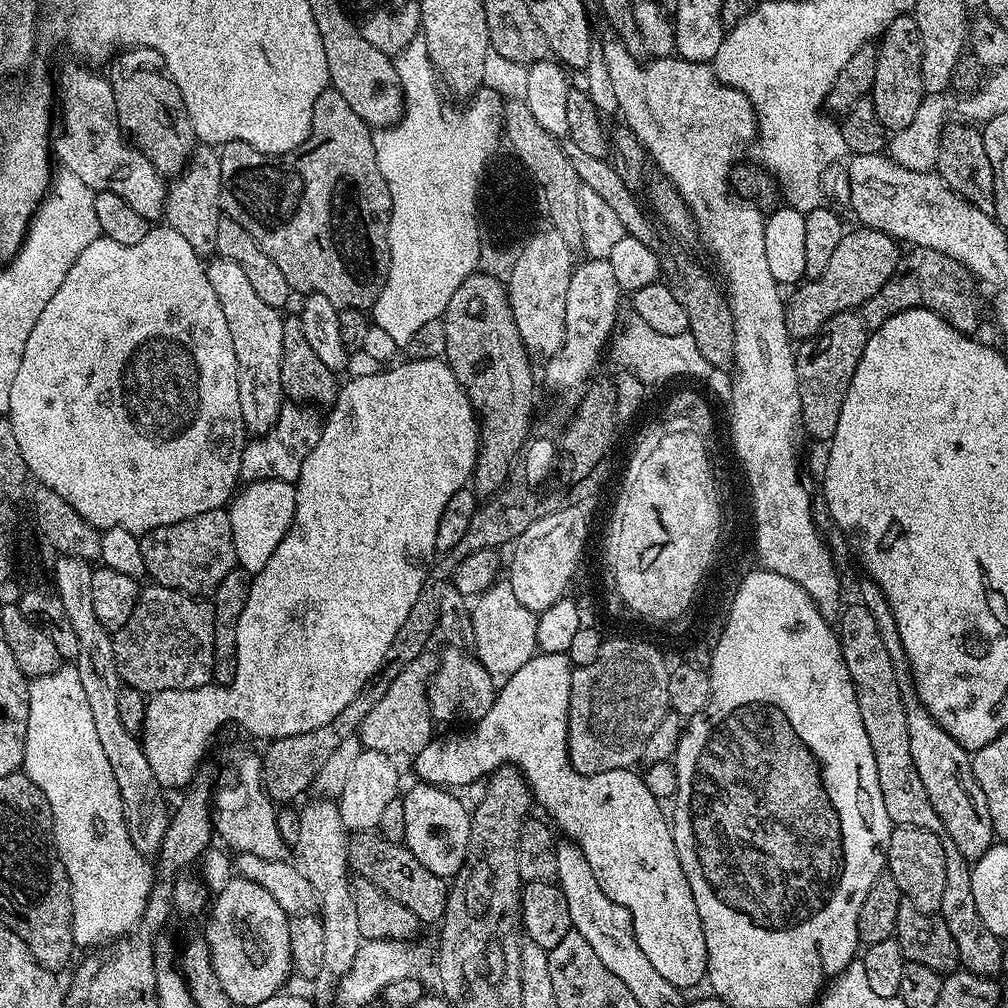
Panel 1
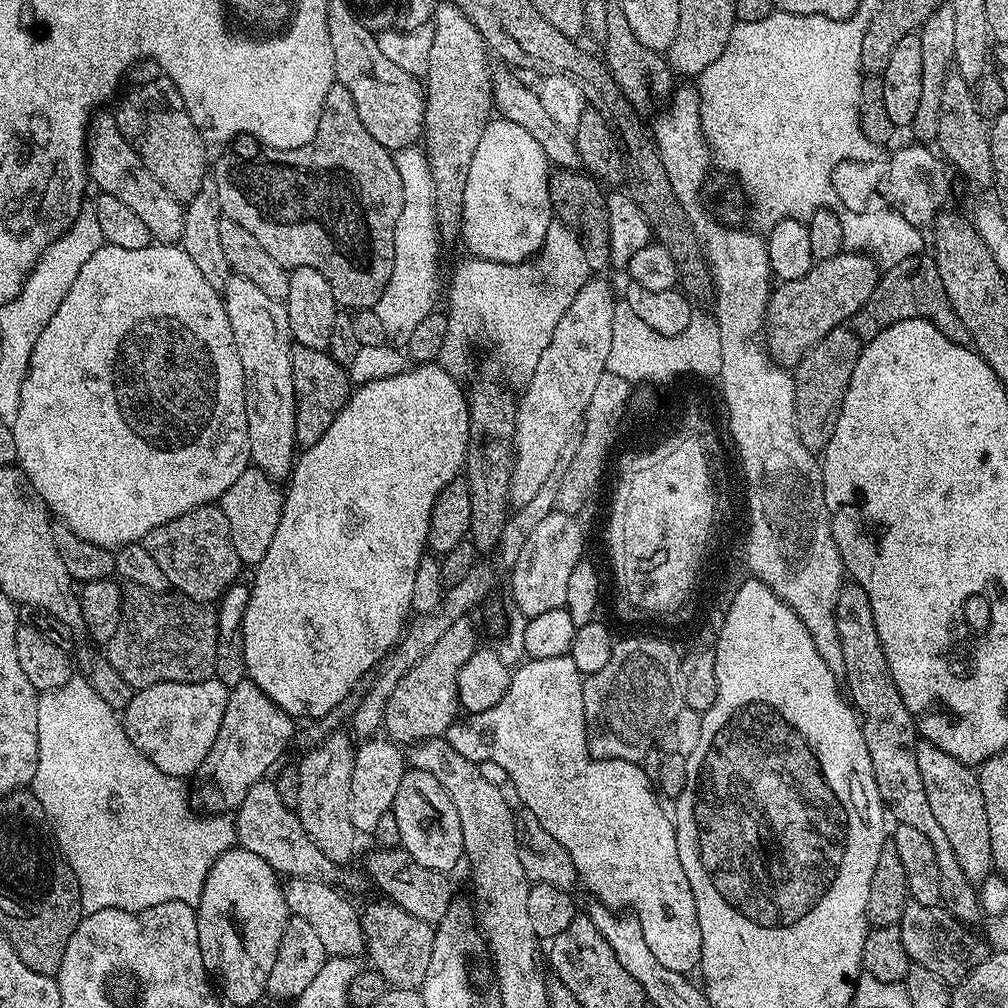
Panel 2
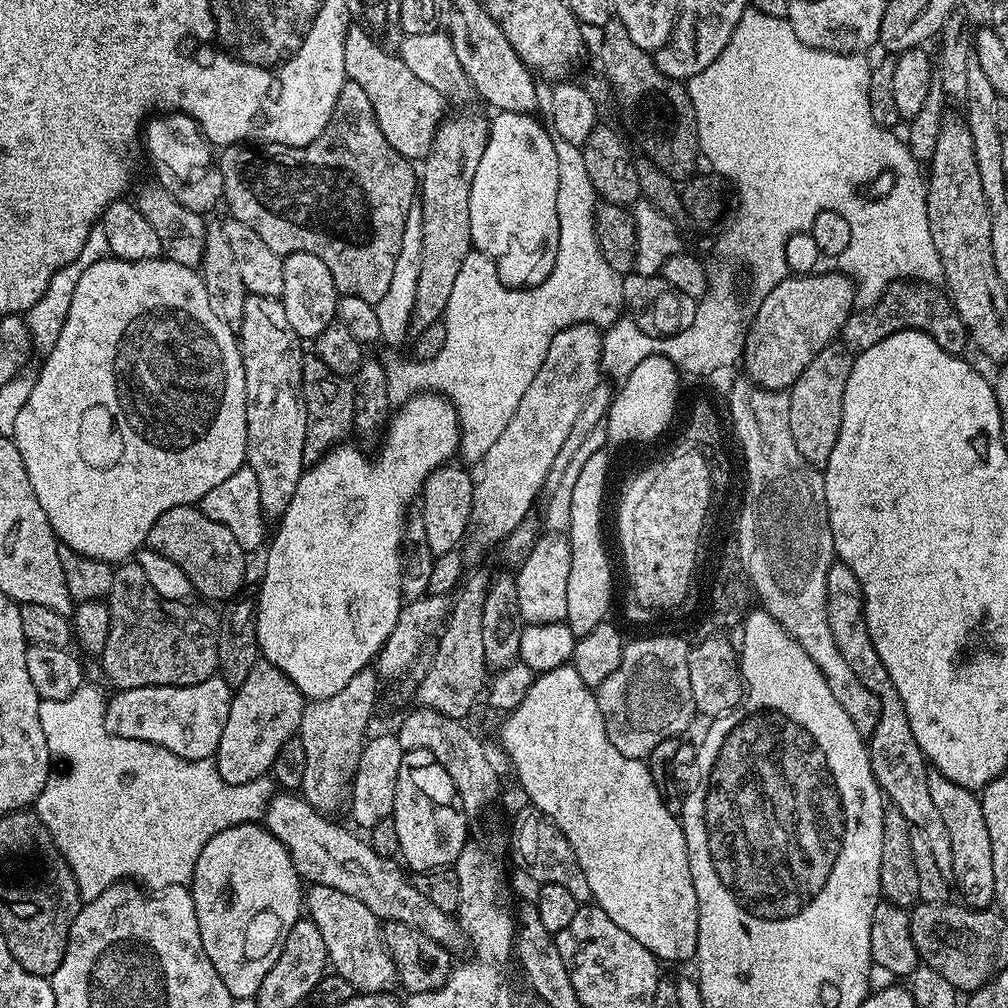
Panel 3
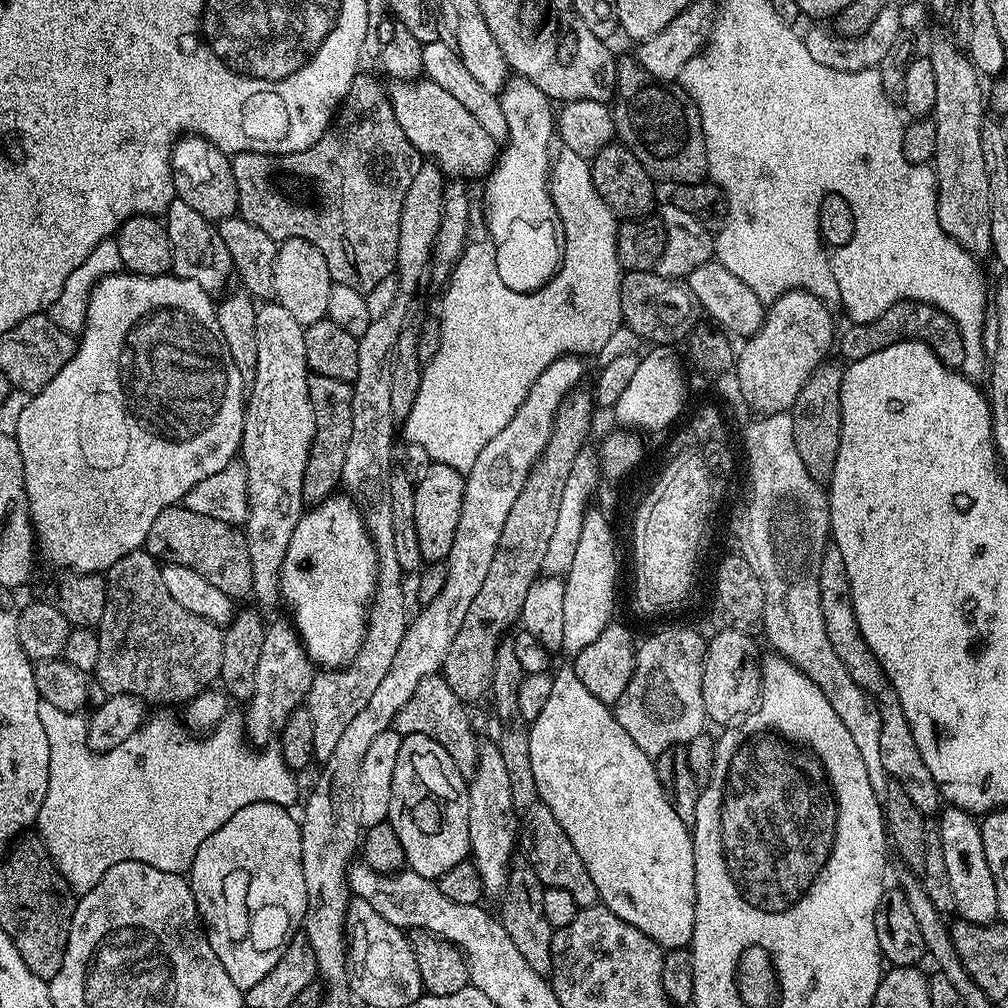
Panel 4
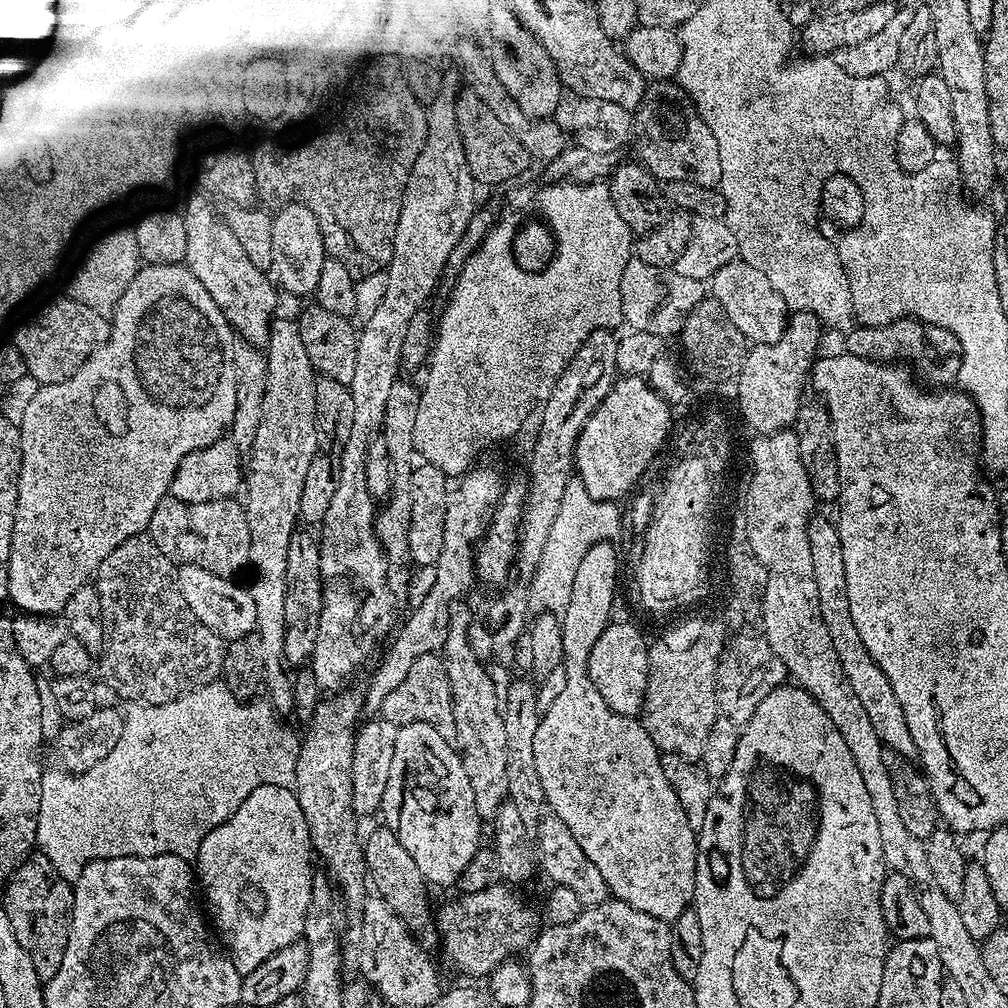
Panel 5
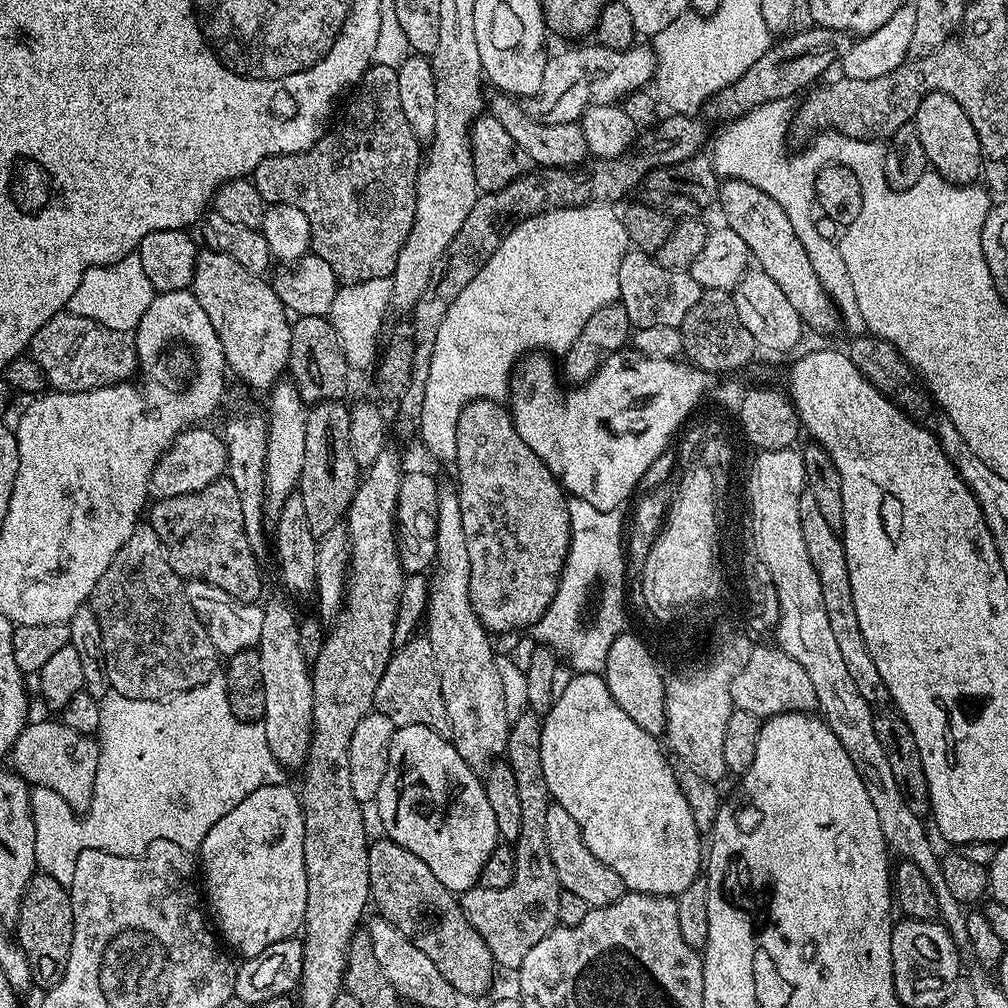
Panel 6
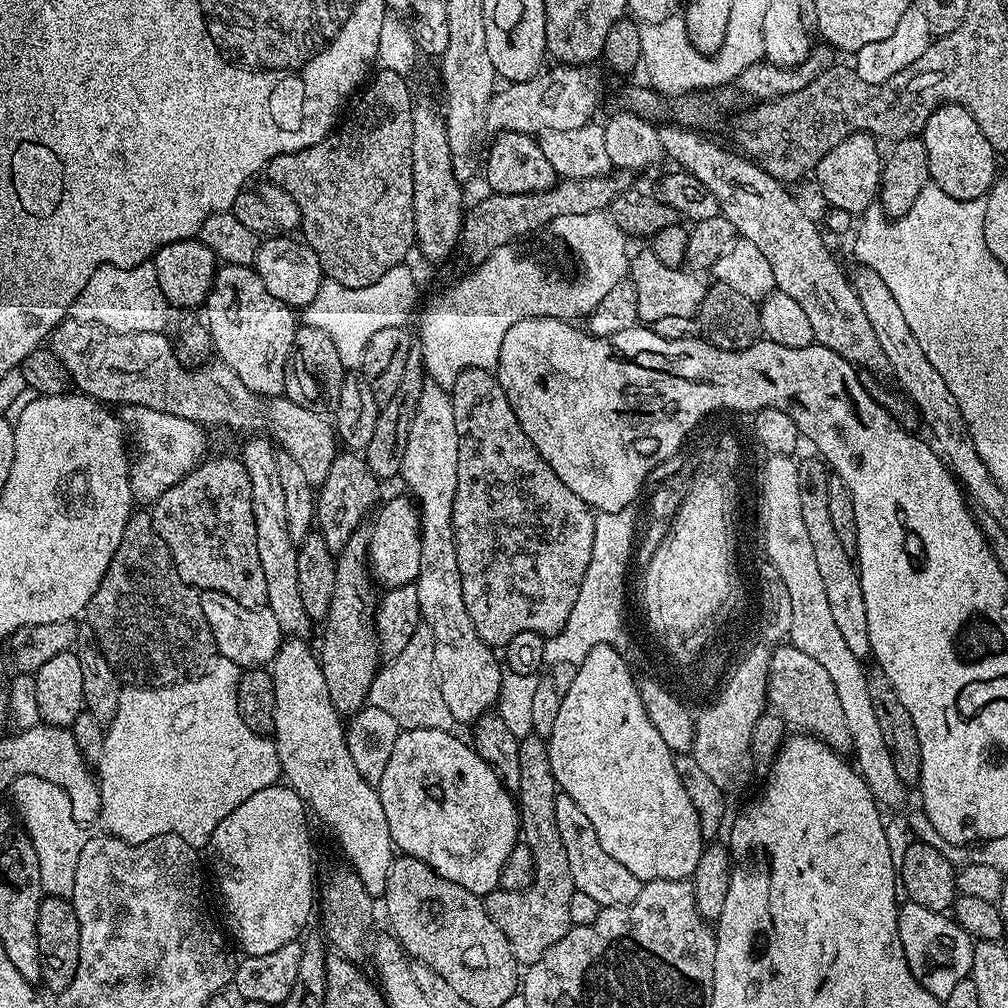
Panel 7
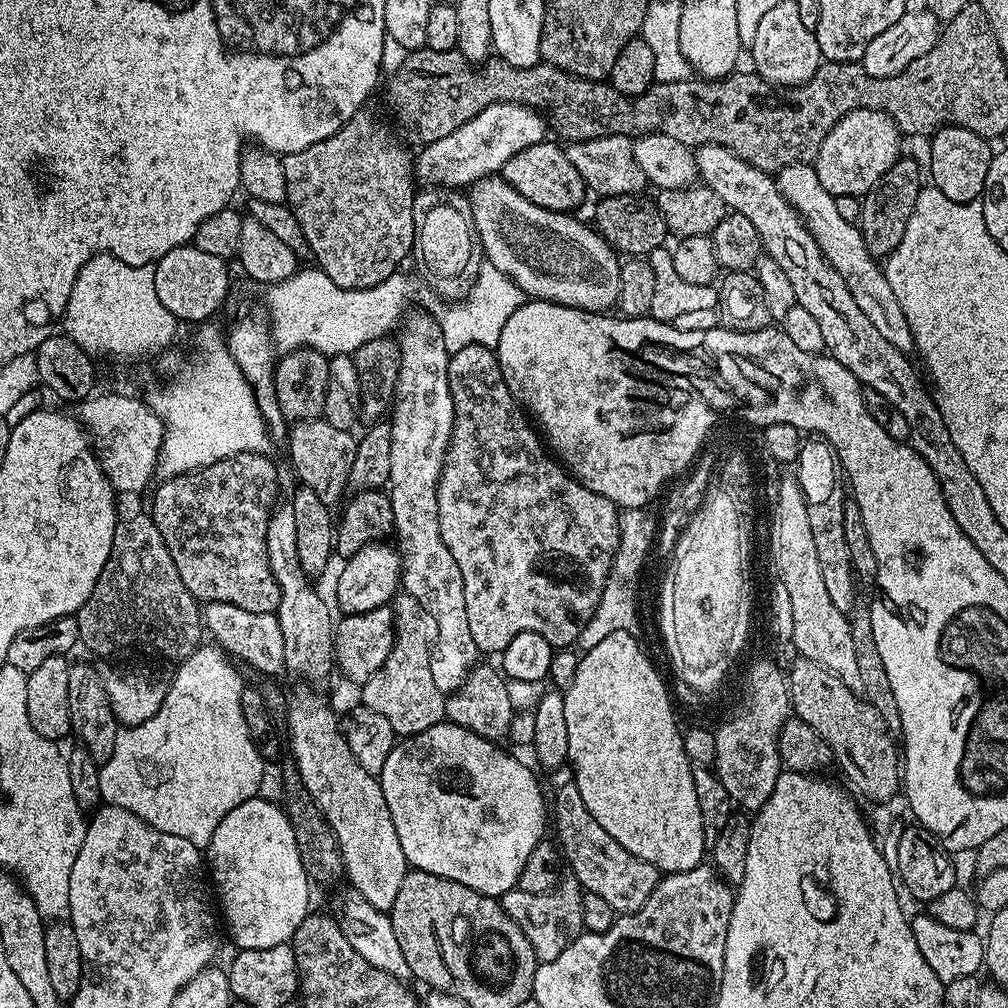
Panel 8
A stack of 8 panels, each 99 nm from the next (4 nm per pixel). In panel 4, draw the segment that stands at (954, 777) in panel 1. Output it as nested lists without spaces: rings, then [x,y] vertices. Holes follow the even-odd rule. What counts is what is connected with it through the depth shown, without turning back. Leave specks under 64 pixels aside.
[[[951,806],[941,807],[938,813],[942,858],[946,862],[946,874],[954,889],[954,912],[959,919],[971,924],[991,924],[1000,915],[998,890],[994,886],[994,874],[986,862],[986,850],[982,846],[980,820],[971,812]]]

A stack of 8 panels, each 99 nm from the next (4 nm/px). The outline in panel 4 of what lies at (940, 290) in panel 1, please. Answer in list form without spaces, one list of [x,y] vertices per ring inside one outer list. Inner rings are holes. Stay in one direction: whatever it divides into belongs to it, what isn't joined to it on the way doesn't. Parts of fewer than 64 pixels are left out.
[[[902,300],[891,306],[881,317],[865,324],[849,323],[848,329],[838,336],[838,352],[845,356],[845,361],[851,362],[858,358],[866,358],[866,354],[878,354],[878,350],[886,350],[894,342],[903,340],[922,340],[925,344],[935,345],[936,339],[942,336],[942,348],[937,349],[938,357],[949,368],[961,369],[965,360],[964,339],[957,324],[932,304],[924,304],[922,301]]]

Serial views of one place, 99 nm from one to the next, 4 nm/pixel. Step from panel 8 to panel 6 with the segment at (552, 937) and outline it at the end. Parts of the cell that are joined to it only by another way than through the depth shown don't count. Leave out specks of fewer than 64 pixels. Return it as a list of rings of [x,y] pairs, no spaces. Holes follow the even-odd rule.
[[[531,710],[524,711],[517,720],[511,721],[508,729],[508,747],[506,762],[514,770],[514,778],[518,781],[518,798],[522,798],[522,834],[515,840],[516,874],[510,886],[502,886],[493,891],[490,888],[474,887],[459,897],[460,908],[465,918],[472,924],[472,929],[490,946],[492,956],[501,969],[518,970],[522,966],[522,958],[533,946],[538,946],[546,934],[550,934],[558,924],[558,904],[560,878],[550,858],[550,846],[546,842],[546,812],[550,803],[546,774],[542,772],[542,720]]]

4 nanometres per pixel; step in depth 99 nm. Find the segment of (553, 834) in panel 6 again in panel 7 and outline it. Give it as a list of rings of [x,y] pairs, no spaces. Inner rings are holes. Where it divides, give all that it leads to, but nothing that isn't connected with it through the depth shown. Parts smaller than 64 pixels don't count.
[[[557,791],[556,801],[554,802],[554,818],[558,826],[558,835],[562,837],[562,846],[566,846],[566,858],[570,858],[570,874],[576,883],[577,892],[590,894],[594,902],[598,902],[601,908],[617,908],[626,906],[638,898],[642,881],[622,862],[615,858],[610,858],[606,850],[598,842],[598,834],[594,834],[594,826],[590,826],[590,818],[578,810],[578,802],[570,798],[565,792]]]

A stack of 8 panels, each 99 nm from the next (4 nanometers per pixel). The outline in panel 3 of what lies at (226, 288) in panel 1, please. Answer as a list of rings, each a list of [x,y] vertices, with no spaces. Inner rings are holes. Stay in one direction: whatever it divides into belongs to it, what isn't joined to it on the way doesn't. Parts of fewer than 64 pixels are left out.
[[[251,294],[242,310],[238,343],[246,374],[246,464],[254,470],[254,478],[258,478],[258,498],[265,517],[279,518],[283,516],[286,506],[290,506],[290,498],[294,498],[294,490],[306,467],[302,458],[302,446],[306,442],[306,406],[300,393],[306,352],[300,349],[301,337],[290,326],[279,299]]]

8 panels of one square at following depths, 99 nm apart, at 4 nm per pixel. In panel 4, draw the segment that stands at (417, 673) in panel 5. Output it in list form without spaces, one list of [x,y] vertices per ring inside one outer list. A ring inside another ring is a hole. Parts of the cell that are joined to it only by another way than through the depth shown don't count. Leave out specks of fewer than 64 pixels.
[[[443,675],[427,676],[422,678],[422,682],[418,682],[418,690],[414,690],[410,702],[406,702],[402,710],[398,710],[392,728],[401,738],[410,734],[426,734],[434,738],[434,742],[441,744],[450,758],[454,758],[454,766],[458,766],[461,776],[468,778],[476,769],[478,739],[472,733],[472,724],[468,721],[468,712],[464,708],[467,708],[465,701],[460,700],[454,690],[450,690]]]

